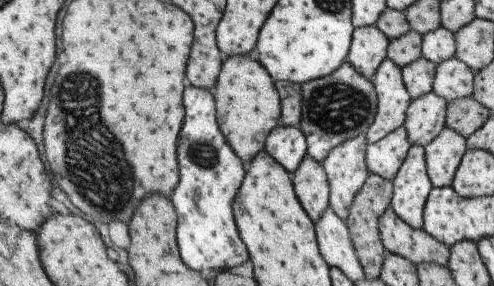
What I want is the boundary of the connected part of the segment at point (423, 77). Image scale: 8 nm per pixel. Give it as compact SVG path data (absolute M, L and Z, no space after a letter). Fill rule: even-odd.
M423 57L402 68L403 83L412 100L432 91L435 74L436 65Z

